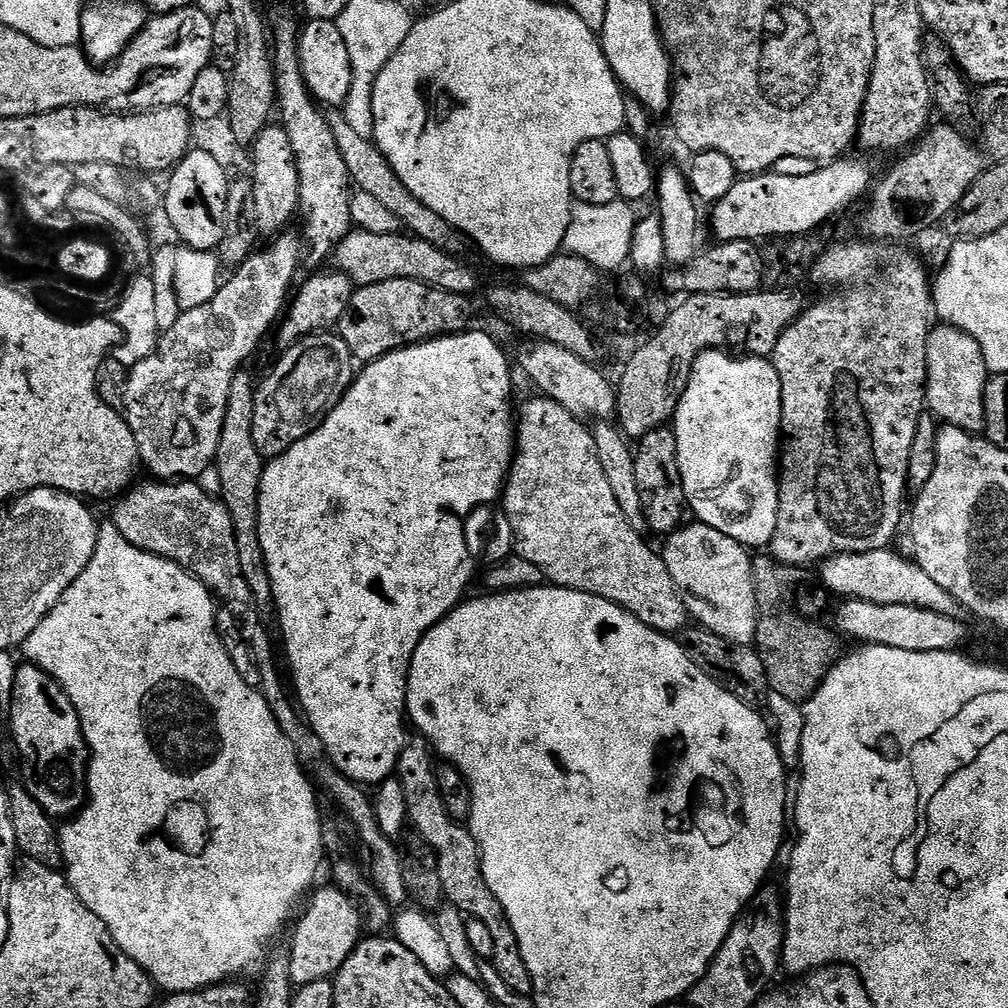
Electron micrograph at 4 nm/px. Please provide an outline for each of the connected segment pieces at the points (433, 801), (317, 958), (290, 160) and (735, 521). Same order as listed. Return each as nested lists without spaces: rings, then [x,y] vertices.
[[[423,738],[409,739],[408,745],[402,750],[400,760],[396,763],[395,779],[400,780],[403,793],[406,794],[406,806],[408,807],[407,823],[416,827],[415,835],[423,840],[425,844],[432,847],[438,862],[438,874],[442,878],[442,890],[444,899],[450,905],[453,904],[460,912],[465,912],[465,917],[482,922],[490,929],[490,934],[494,937],[494,954],[490,961],[490,967],[496,971],[496,976],[512,992],[517,992],[525,998],[531,997],[532,979],[530,970],[526,970],[526,958],[522,958],[522,950],[518,946],[518,938],[514,934],[514,926],[506,918],[506,910],[502,910],[502,902],[494,898],[494,890],[484,877],[484,871],[480,865],[480,847],[476,845],[471,831],[461,821],[455,820],[446,810],[446,802],[442,802],[442,794],[438,790],[438,778],[434,767],[434,753],[427,740]]]
[[[335,886],[315,892],[307,901],[304,917],[295,921],[296,933],[288,952],[286,975],[296,986],[335,977],[362,939],[362,913],[356,901]]]
[[[269,126],[260,131],[260,136],[251,145],[250,151],[250,176],[254,186],[254,203],[258,209],[258,226],[265,237],[272,238],[291,225],[288,223],[291,222],[292,215],[297,215],[300,206],[300,183],[294,150],[290,150],[290,138],[283,126]]]
[[[713,350],[703,352],[694,362],[690,382],[682,394],[682,398],[676,407],[674,417],[674,431],[678,442],[678,466],[682,474],[682,486],[684,487],[684,499],[699,523],[706,526],[714,526],[714,530],[722,530],[734,542],[743,544],[749,550],[764,550],[769,547],[774,538],[774,530],[778,526],[778,498],[780,497],[780,478],[778,475],[778,457],[782,447],[782,382],[778,378],[778,370],[772,365],[771,359],[763,356],[749,356],[747,354],[733,354],[728,350]]]

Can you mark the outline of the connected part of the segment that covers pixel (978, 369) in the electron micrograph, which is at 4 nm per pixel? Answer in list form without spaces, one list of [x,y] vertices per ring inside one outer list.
[[[937,323],[928,333],[926,408],[949,428],[980,434],[984,431],[984,391],[989,378],[988,363],[974,338],[953,324]]]

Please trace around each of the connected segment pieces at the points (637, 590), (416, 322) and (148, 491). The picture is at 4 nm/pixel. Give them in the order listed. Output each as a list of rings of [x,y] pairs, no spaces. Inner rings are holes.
[[[543,394],[533,395],[533,400],[528,400],[518,408],[518,427],[516,428],[516,454],[512,458],[512,466],[508,469],[508,479],[504,481],[504,491],[502,493],[502,515],[507,518],[512,527],[512,533],[516,539],[514,549],[515,555],[526,558],[526,562],[534,562],[538,570],[542,570],[545,581],[549,585],[557,588],[569,588],[578,590],[586,594],[594,594],[598,598],[606,598],[610,602],[617,604],[619,608],[625,610],[633,620],[640,620],[645,628],[652,629],[656,634],[676,634],[689,627],[690,617],[684,599],[680,596],[680,591],[674,586],[674,578],[670,578],[670,570],[666,570],[666,562],[659,551],[656,552],[644,541],[645,537],[641,533],[635,532],[626,522],[626,514],[622,514],[622,506],[618,506],[618,498],[614,498],[614,490],[610,490],[610,481],[606,474],[602,474],[602,462],[598,462],[598,450],[594,446],[589,425],[581,417],[570,414],[566,406],[558,402],[549,400]]]
[[[391,280],[378,282],[374,286],[359,286],[353,291],[350,306],[342,314],[338,325],[338,335],[350,346],[353,357],[360,362],[371,362],[400,348],[409,348],[423,340],[435,340],[437,336],[451,336],[454,332],[463,332],[472,320],[472,304],[468,296],[459,296],[436,288],[433,284],[424,284],[421,280]]]
[[[192,478],[151,483],[137,483],[115,501],[116,509],[110,520],[118,526],[122,538],[144,552],[182,566],[191,576],[197,576],[221,601],[224,599],[228,604],[241,604],[251,609],[250,586],[246,586],[246,578],[242,578],[242,566],[238,562],[234,522],[223,500],[213,493],[212,497],[200,482]]]

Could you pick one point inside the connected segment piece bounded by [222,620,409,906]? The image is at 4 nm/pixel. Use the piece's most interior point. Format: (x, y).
(250, 648)

